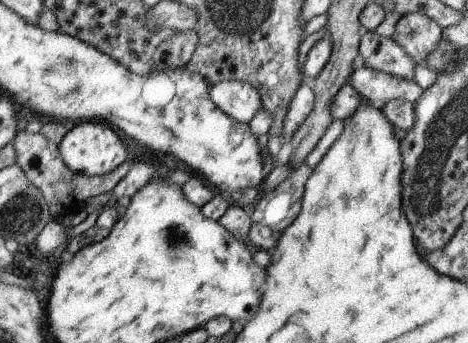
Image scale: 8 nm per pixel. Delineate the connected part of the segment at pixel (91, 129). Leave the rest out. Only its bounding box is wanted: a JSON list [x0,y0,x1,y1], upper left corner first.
[58,121,127,176]

